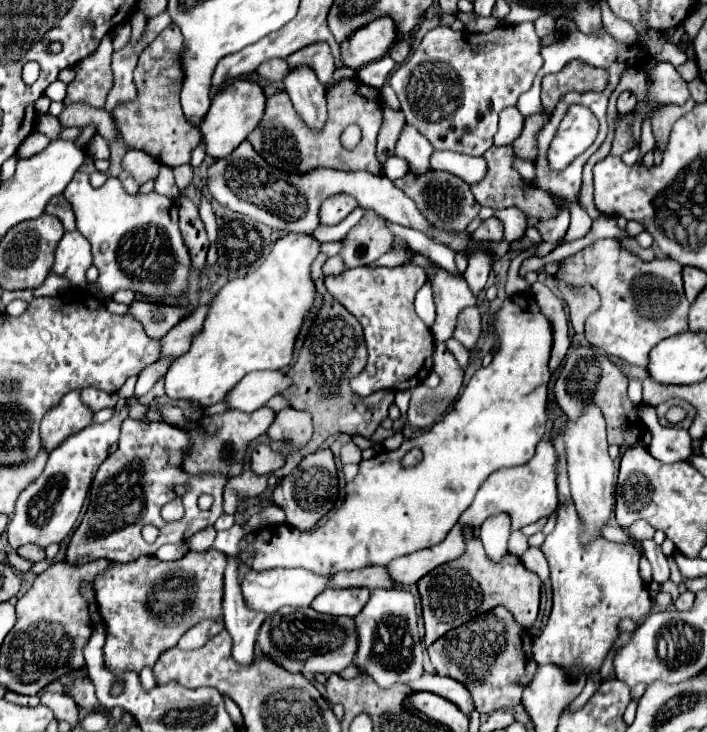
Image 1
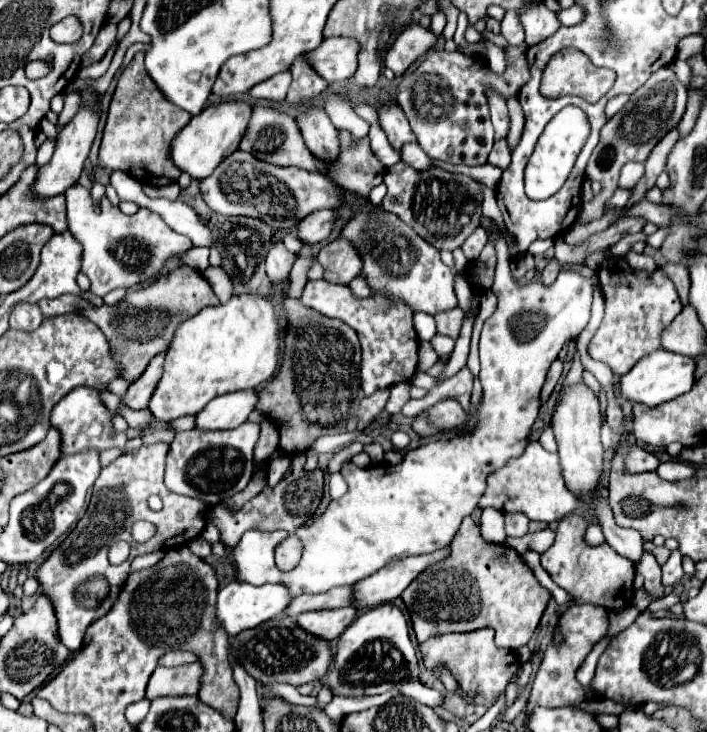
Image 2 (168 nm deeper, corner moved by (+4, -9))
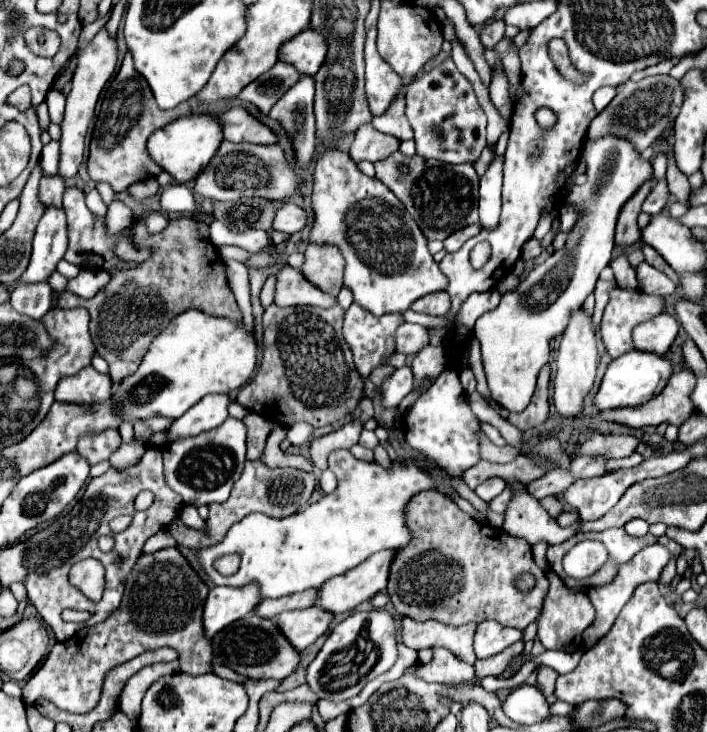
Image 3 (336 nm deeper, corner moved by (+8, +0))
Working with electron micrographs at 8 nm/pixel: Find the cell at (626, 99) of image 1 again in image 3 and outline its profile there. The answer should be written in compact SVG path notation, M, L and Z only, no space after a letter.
M600 88L600 90L596 90L594 92L594 108L598 110L598 112L602 112L610 102L612 102L612 98L616 96L616 88Z

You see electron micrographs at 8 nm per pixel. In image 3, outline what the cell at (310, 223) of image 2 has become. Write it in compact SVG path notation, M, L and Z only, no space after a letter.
M282 204L282 208L278 208L276 212L276 218L274 218L274 230L280 230L280 232L286 232L286 234L296 234L300 230L304 230L308 224L308 216L306 212L296 206L296 204Z

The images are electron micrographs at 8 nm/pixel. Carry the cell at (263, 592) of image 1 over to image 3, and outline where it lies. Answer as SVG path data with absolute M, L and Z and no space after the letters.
M246 584L240 588L232 586L214 586L204 604L204 632L212 638L216 632L226 628L228 624L244 618L254 612L260 604L260 586Z

